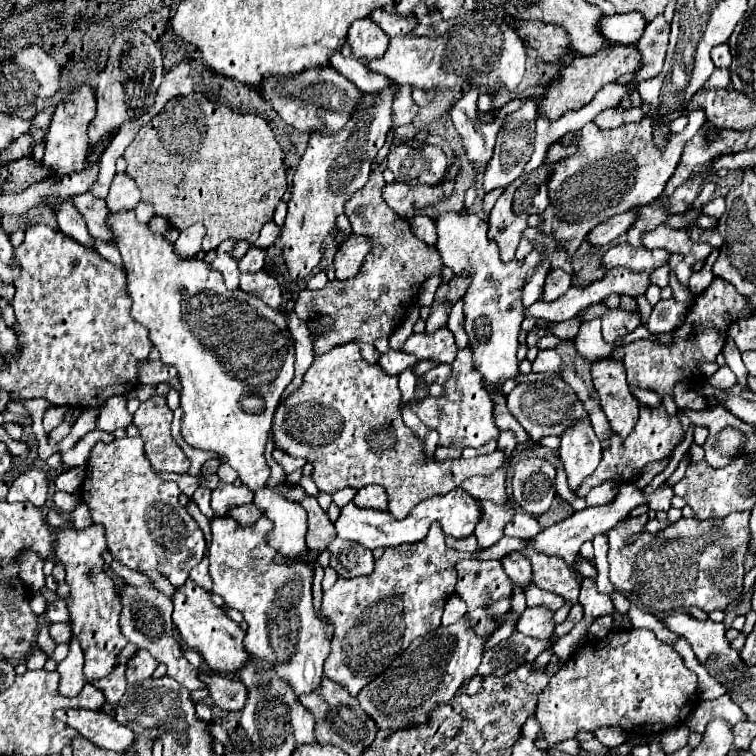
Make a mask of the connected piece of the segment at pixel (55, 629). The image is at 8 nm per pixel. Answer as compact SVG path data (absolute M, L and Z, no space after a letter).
M52 623L50 625L50 637L54 639L54 643L66 643L66 641L70 641L70 637L72 637L70 625L68 623Z

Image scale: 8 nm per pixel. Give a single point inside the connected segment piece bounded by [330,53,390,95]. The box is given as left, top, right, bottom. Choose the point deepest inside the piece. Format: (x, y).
(365, 79)

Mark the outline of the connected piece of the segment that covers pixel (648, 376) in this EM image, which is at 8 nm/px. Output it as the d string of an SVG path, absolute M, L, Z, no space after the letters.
M718 277L696 299L696 305L690 309L684 323L674 331L672 345L660 345L654 339L642 339L642 341L634 341L634 343L618 347L612 353L612 357L620 359L624 363L630 389L648 387L648 389L664 395L664 393L672 393L678 379L684 379L686 383L696 385L702 377L702 373L696 367L696 361L700 361L700 359L714 361L716 359L716 355L724 347L728 325L738 321L740 313L752 315L752 307L748 305L746 297L736 295L736 289Z

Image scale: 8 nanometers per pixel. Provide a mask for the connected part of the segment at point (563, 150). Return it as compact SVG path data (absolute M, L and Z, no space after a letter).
M552 143L550 147L548 147L548 161L552 163L556 163L556 161L560 161L562 157L570 157L572 153L576 153L576 149L574 147L562 147L562 145L556 145L556 143Z

